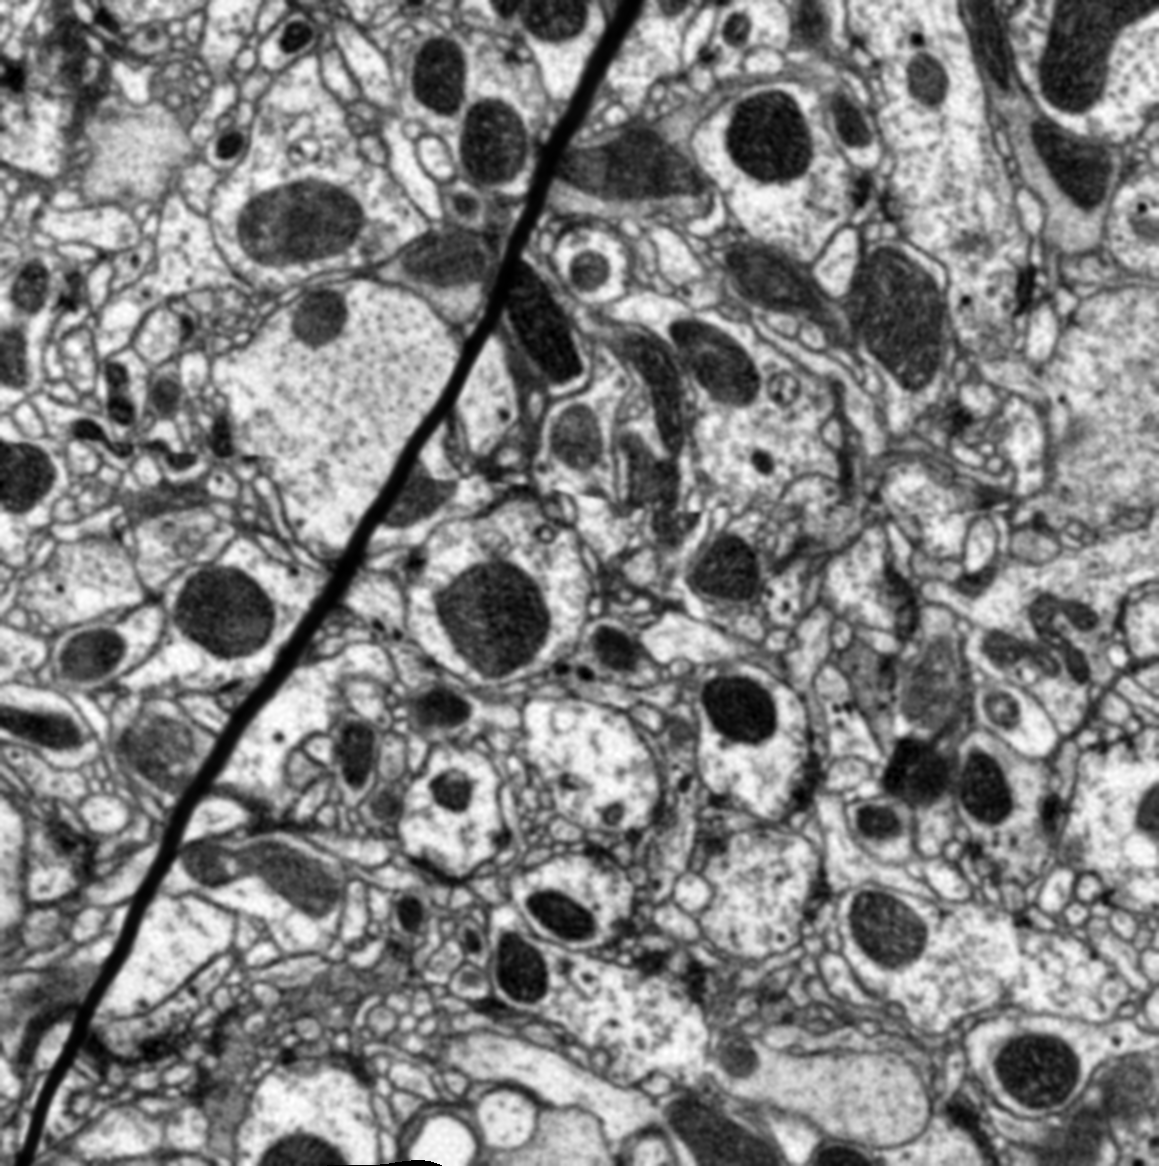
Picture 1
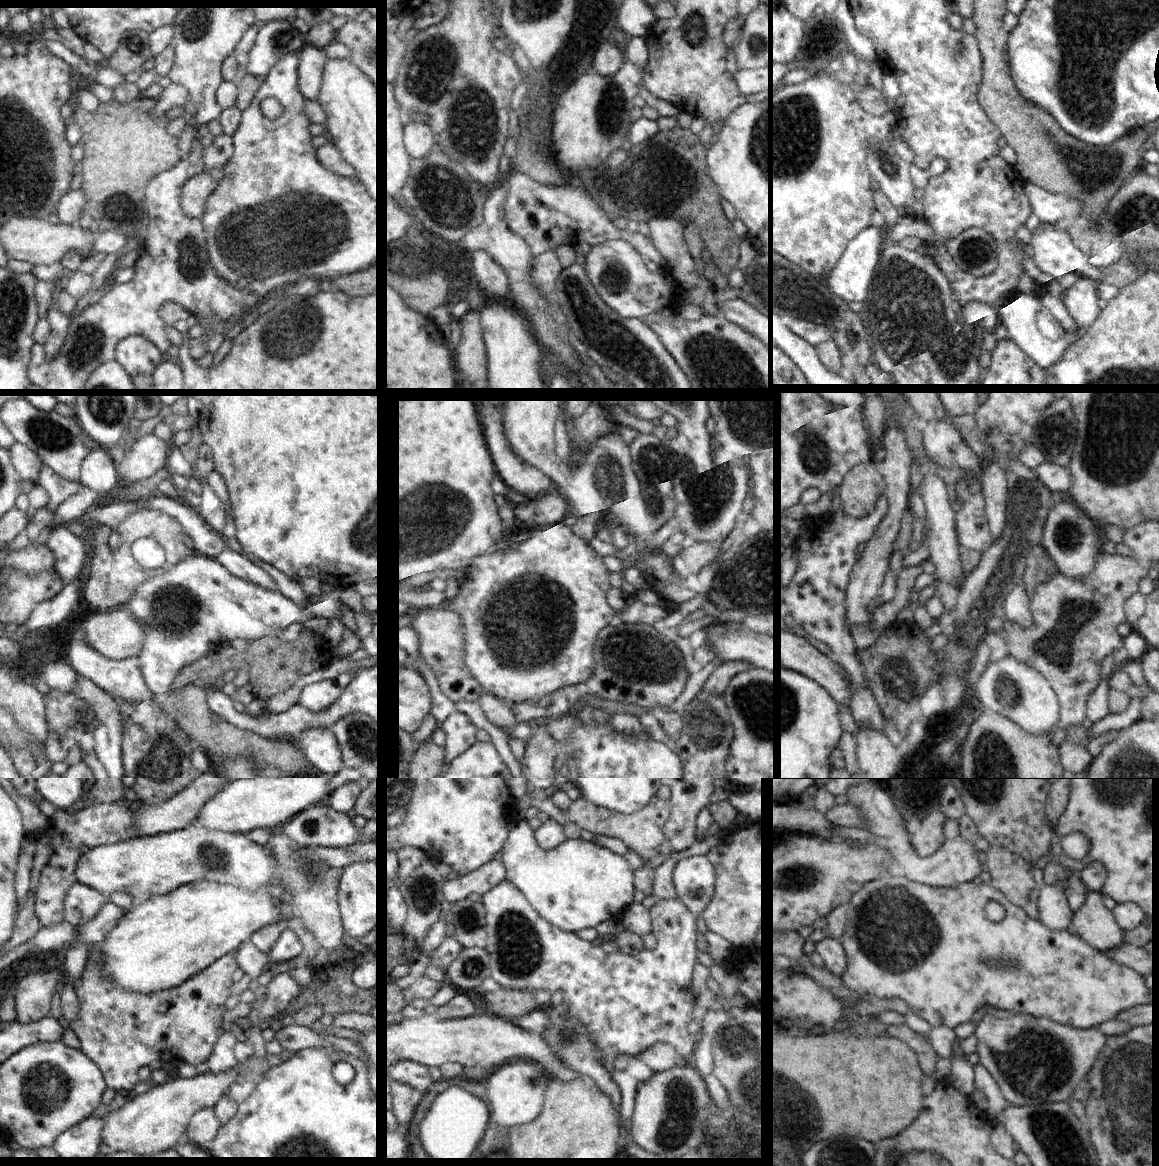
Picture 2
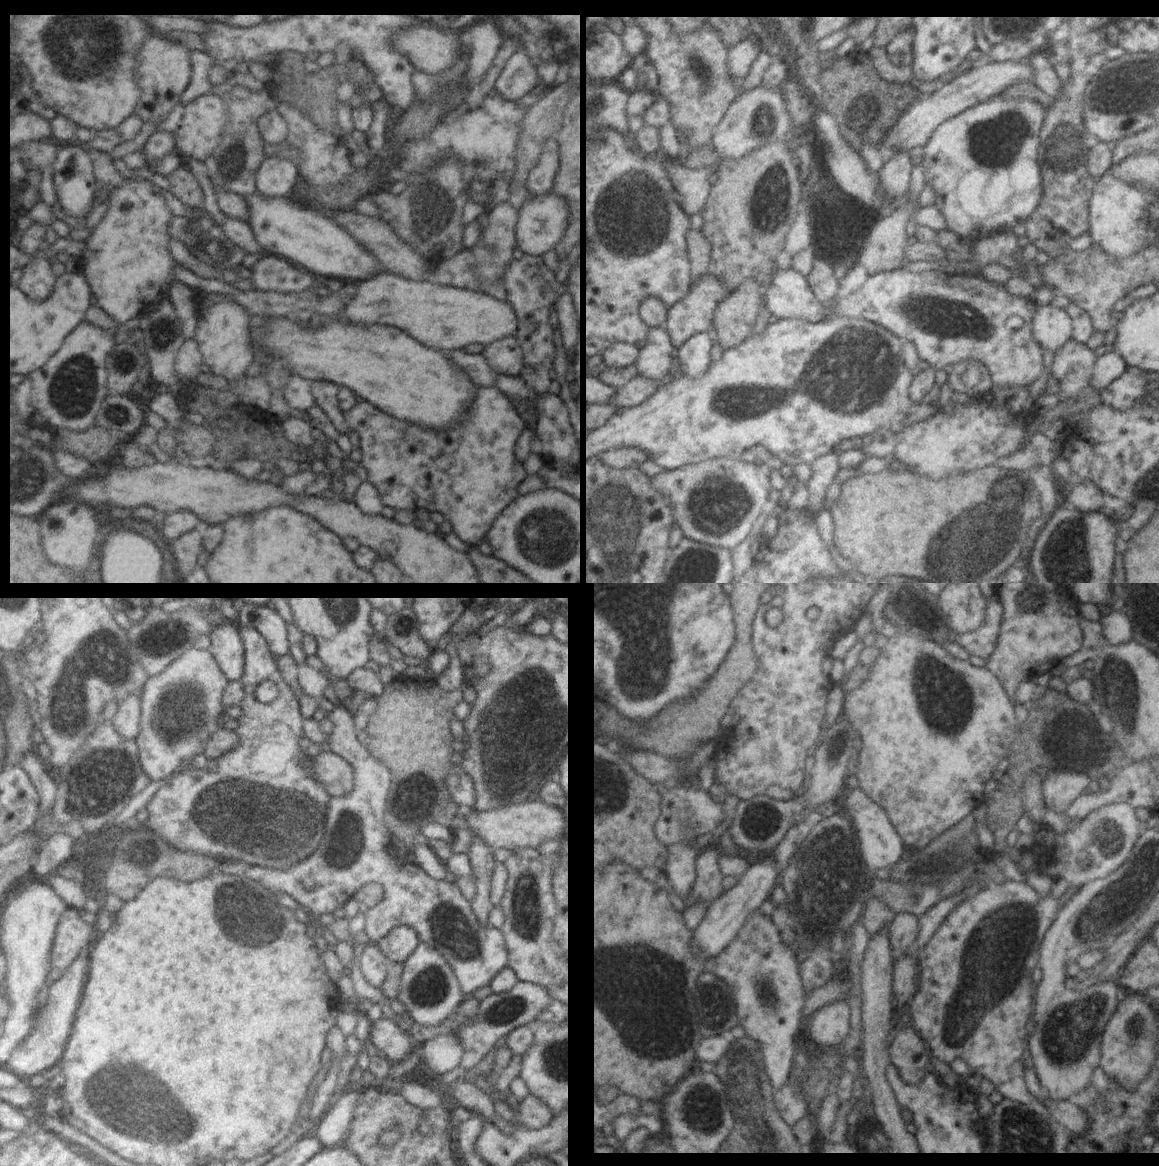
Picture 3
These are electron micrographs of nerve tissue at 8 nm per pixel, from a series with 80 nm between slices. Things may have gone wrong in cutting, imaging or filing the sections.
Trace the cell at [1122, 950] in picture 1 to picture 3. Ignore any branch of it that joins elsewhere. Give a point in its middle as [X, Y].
[652, 361]

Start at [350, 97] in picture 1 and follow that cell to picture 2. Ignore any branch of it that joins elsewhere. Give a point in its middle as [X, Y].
[312, 60]

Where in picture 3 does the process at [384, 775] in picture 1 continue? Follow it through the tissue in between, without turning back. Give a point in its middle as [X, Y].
[181, 183]

